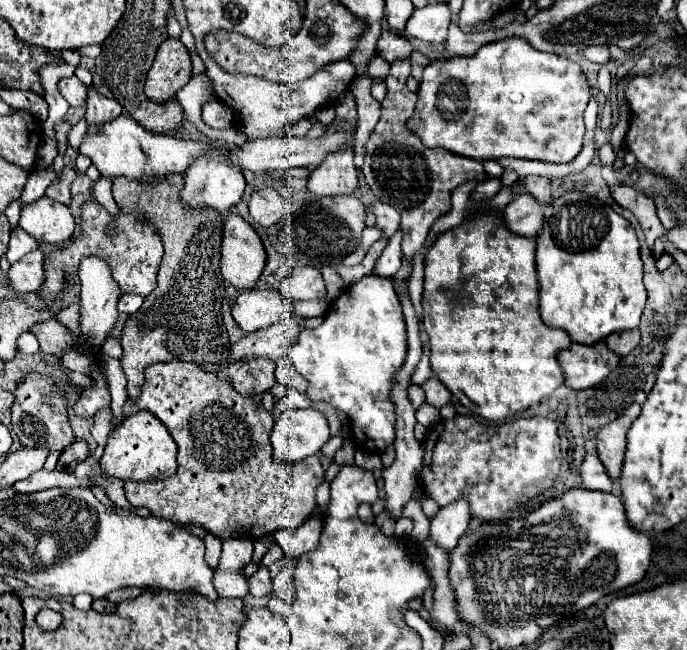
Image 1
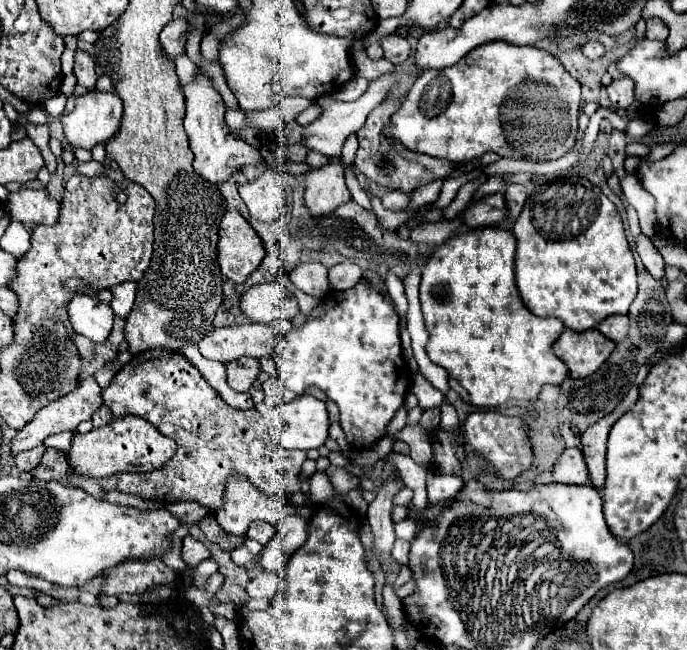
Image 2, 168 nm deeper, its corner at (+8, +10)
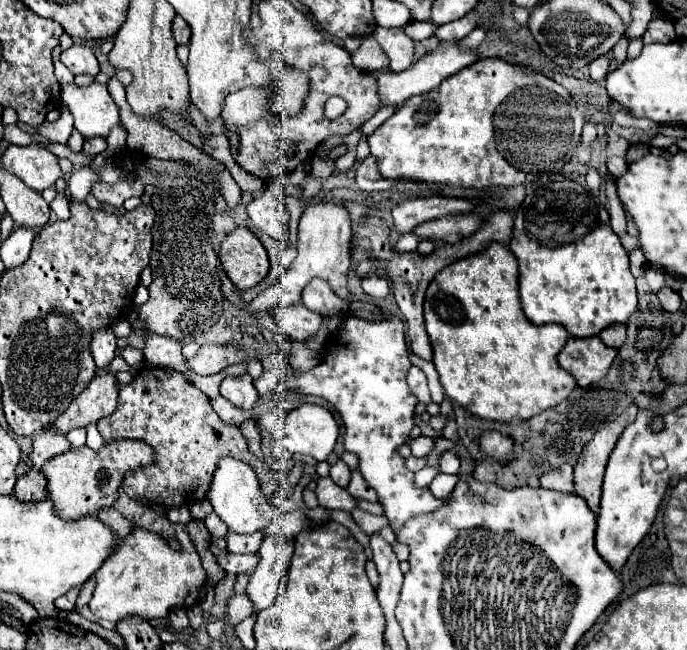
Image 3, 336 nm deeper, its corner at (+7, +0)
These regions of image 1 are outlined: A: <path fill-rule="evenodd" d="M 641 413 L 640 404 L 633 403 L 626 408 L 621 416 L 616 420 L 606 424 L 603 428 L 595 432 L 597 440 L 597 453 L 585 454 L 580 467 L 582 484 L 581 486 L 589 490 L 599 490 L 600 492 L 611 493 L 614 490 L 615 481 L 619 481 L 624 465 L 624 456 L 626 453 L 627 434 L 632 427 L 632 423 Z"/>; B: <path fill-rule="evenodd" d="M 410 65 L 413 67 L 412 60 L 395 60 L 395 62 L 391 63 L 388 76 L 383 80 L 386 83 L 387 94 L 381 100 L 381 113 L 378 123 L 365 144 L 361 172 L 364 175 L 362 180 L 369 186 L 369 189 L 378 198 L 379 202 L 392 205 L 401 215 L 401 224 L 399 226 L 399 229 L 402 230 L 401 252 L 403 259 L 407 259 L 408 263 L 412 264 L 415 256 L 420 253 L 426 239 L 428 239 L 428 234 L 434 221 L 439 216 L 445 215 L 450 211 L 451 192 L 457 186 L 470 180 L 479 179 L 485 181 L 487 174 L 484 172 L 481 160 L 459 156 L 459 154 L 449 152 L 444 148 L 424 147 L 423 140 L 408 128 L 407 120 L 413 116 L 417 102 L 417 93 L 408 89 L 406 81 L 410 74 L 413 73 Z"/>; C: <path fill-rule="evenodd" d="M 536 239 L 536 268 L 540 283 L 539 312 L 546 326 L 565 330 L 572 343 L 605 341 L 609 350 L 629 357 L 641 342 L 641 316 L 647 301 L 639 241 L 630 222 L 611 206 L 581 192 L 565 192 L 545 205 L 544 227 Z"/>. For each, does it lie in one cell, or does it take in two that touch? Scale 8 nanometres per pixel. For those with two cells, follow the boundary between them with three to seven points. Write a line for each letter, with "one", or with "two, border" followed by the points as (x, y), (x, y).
A: two, border (597, 453), (607, 473), (615, 480)
B: one
C: two, border (638, 329), (613, 331), (605, 340)

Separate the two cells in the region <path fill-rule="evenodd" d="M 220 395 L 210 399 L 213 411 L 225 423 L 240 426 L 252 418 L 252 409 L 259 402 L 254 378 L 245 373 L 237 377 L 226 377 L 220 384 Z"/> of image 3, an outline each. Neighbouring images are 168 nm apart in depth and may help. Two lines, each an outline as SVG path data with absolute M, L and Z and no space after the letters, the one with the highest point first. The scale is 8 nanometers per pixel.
M245 373L237 377L226 377L220 384L220 396L243 411L252 411L259 402L254 378Z
M217 396L217 398L210 399L211 407L213 411L220 416L221 420L225 423L235 424L235 426L240 426L247 419L252 418L252 411L243 411L236 406L233 406L228 402L225 397Z

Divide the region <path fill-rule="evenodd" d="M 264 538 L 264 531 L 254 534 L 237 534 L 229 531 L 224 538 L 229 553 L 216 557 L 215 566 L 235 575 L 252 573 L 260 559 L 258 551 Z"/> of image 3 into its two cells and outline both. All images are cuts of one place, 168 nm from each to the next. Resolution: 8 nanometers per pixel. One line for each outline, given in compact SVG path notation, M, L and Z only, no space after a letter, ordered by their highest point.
M229 531L224 539L229 553L252 555L258 554L264 538L266 538L264 531L254 534L237 534Z
M228 553L224 556L215 558L215 566L224 570L226 573L243 574L252 573L257 567L260 556L258 554L232 554Z

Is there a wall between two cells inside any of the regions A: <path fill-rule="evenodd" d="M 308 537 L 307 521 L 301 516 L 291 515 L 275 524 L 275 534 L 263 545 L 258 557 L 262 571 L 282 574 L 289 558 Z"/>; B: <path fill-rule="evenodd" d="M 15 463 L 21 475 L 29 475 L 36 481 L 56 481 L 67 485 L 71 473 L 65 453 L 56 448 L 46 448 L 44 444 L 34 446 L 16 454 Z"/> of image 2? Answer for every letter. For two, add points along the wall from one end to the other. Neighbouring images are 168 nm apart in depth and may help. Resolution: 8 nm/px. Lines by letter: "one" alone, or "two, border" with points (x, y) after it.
A: one
B: two, border (47, 448), (37, 464), (28, 472), (29, 474)

